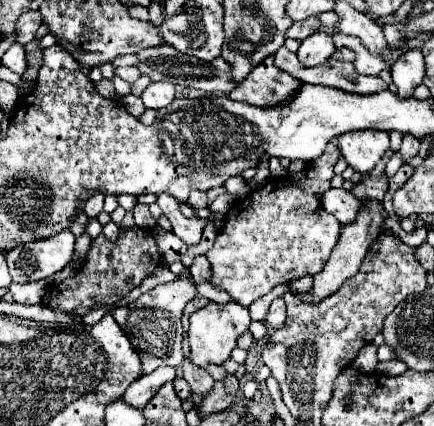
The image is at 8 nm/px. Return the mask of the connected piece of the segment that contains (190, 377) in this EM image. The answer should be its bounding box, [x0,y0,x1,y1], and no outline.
[183,340,215,396]

